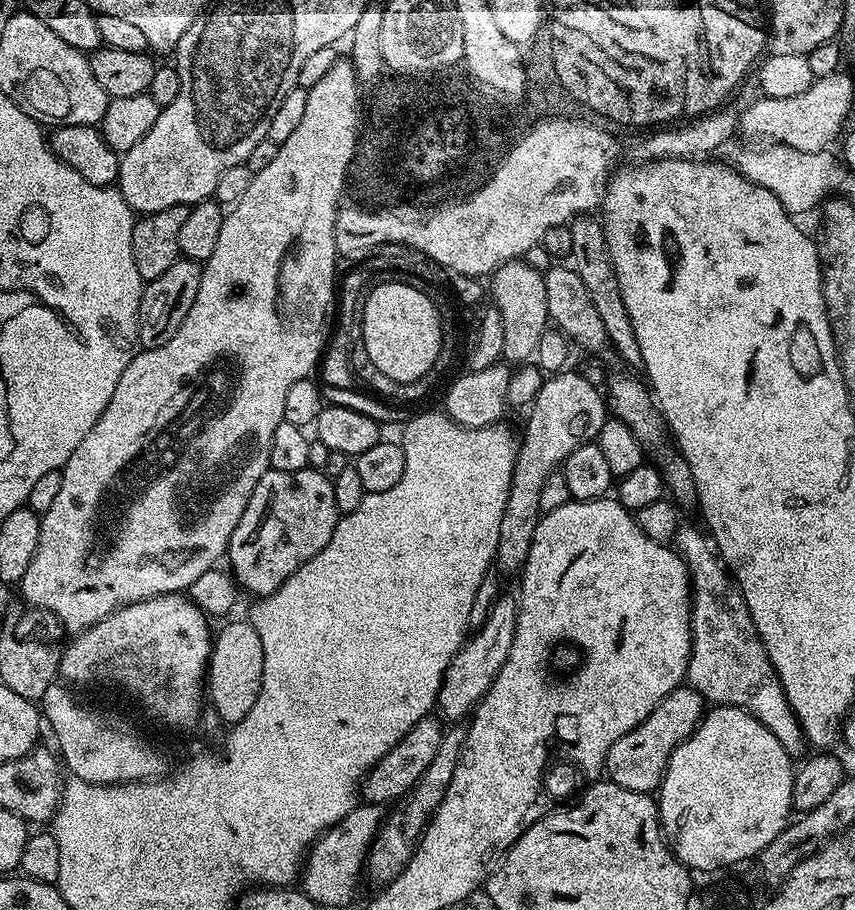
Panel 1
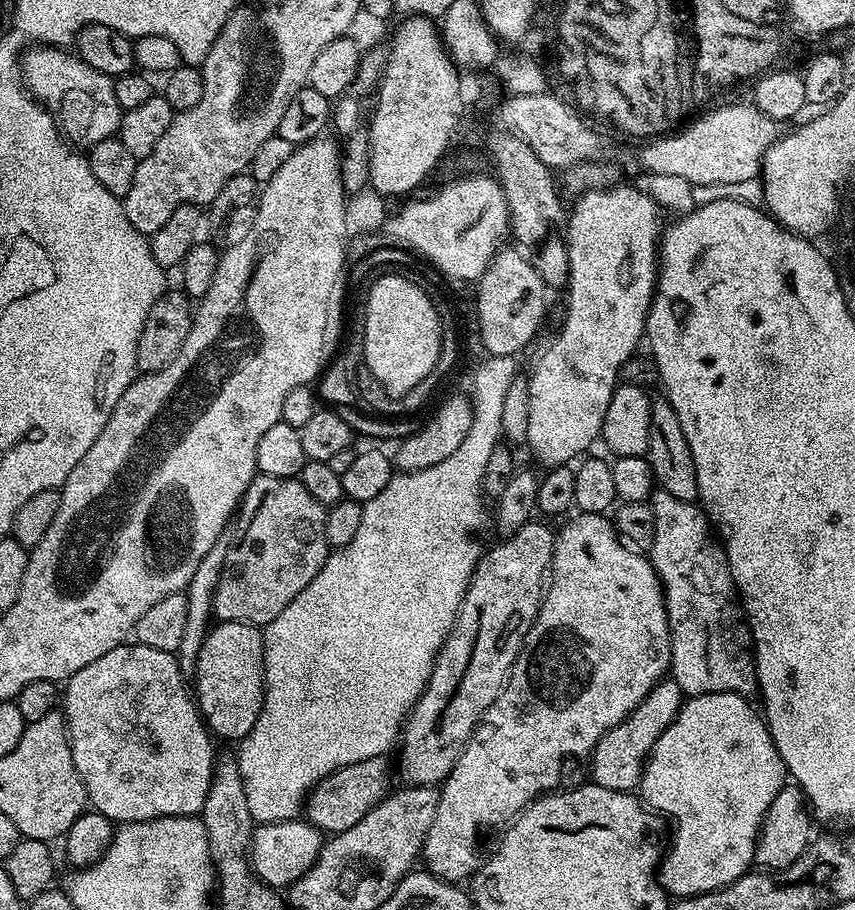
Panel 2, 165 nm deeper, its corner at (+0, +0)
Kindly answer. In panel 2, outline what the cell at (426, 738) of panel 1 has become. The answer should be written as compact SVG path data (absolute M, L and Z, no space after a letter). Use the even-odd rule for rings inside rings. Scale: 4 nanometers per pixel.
M387 755L366 758L362 762L354 762L350 766L339 768L333 776L318 781L316 787L308 793L306 801L308 823L320 829L321 833L335 834L350 830L354 822L362 822L366 813L375 804L379 804L390 791L388 759Z

